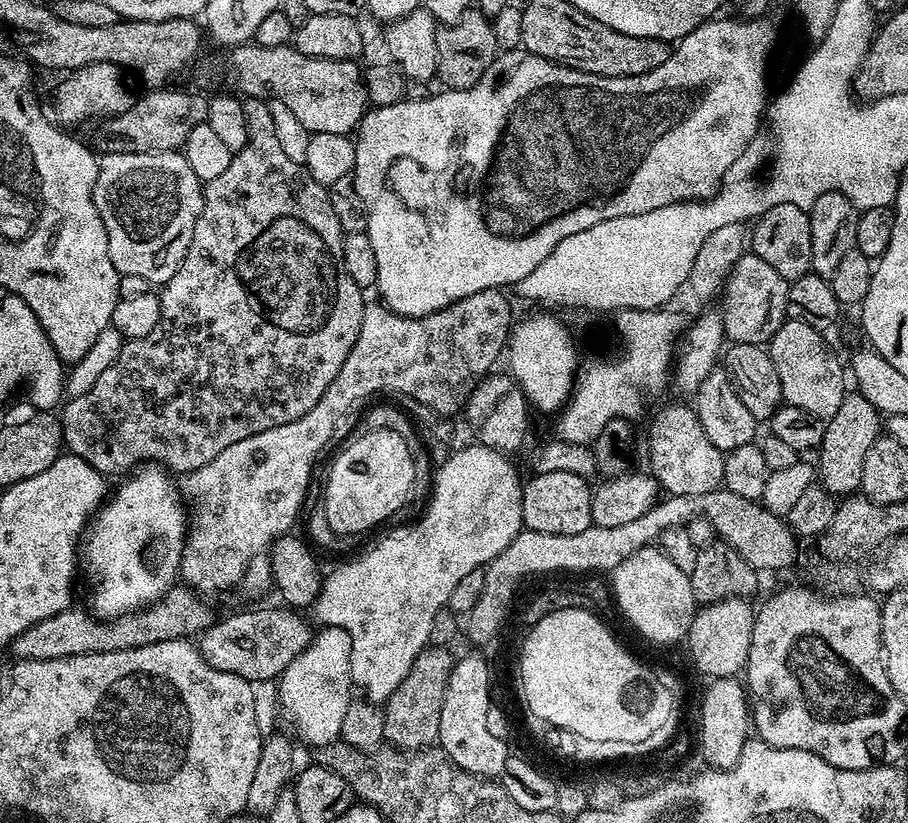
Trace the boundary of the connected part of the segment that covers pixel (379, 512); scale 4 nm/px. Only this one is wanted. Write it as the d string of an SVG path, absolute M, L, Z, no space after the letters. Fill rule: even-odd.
M374 430L373 432L360 432L357 440L352 440L336 456L332 469L328 472L328 485L322 491L326 504L327 521L330 529L340 536L356 538L359 532L368 532L371 528L379 526L383 520L391 521L412 493L414 482L414 462L412 451L394 434L394 430Z

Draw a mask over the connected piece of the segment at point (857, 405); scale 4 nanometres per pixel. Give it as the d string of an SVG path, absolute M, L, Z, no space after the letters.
M845 395L842 406L826 421L824 437L818 449L819 483L831 496L847 498L860 492L862 466L866 463L866 454L874 446L877 436L882 432L882 413L865 396Z

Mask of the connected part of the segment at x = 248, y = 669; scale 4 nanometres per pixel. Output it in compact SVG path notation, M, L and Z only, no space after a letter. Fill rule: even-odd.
M287 606L280 608L252 608L249 612L236 612L225 620L217 619L199 637L200 652L214 666L214 670L226 670L226 674L238 674L238 678L259 682L283 676L286 666L298 658L311 643L314 628L303 620L299 611Z

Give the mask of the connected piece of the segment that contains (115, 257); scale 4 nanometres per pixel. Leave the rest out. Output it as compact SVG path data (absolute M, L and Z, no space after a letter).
M183 151L174 152L109 152L98 160L100 169L94 186L94 202L106 226L110 246L110 262L121 276L134 274L146 278L149 285L163 286L178 270L190 238L194 238L194 222L204 205L204 184L190 170Z

